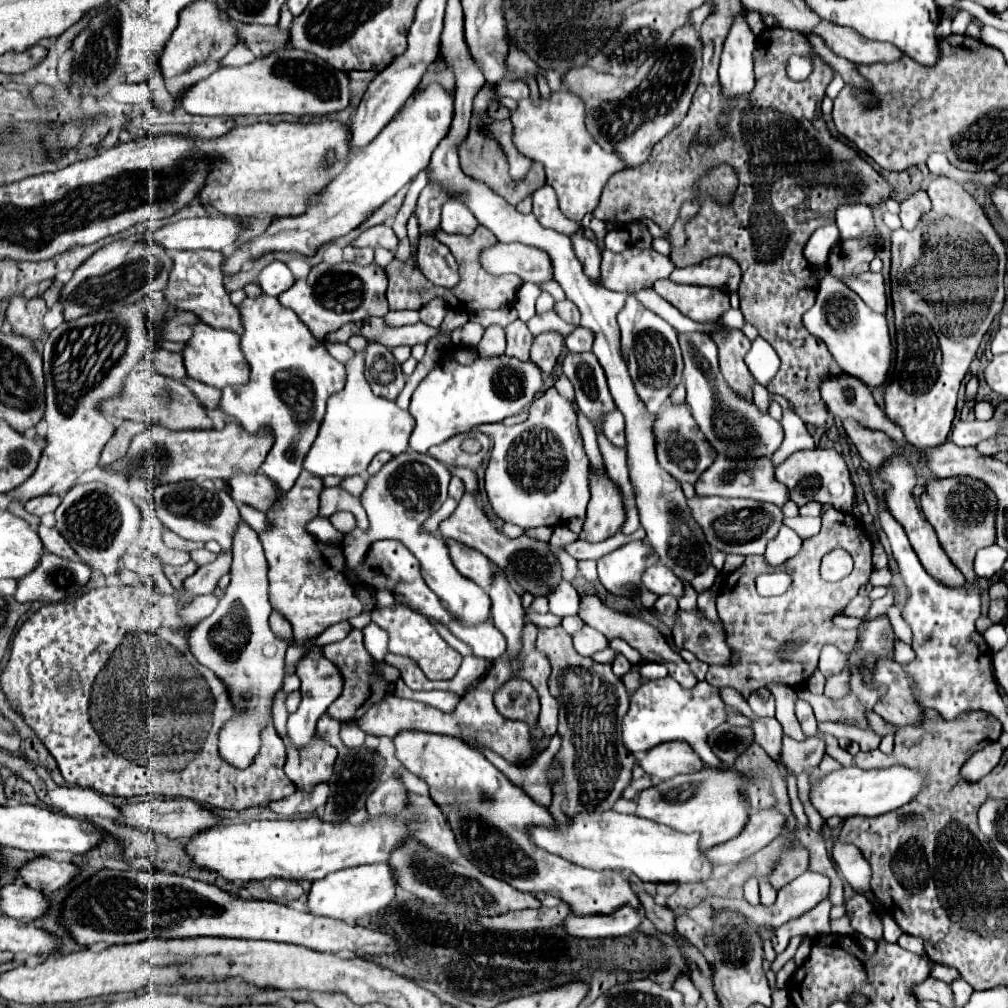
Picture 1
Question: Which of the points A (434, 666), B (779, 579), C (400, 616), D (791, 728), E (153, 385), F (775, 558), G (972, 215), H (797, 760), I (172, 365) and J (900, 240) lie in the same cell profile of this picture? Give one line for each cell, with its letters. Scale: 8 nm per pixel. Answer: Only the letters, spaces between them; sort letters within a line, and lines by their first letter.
A C
B
D
E
F
G J
H
I

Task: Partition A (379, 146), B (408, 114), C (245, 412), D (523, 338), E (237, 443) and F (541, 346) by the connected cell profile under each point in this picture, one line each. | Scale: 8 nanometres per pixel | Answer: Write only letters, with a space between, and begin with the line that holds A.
A B
C
D
E
F

